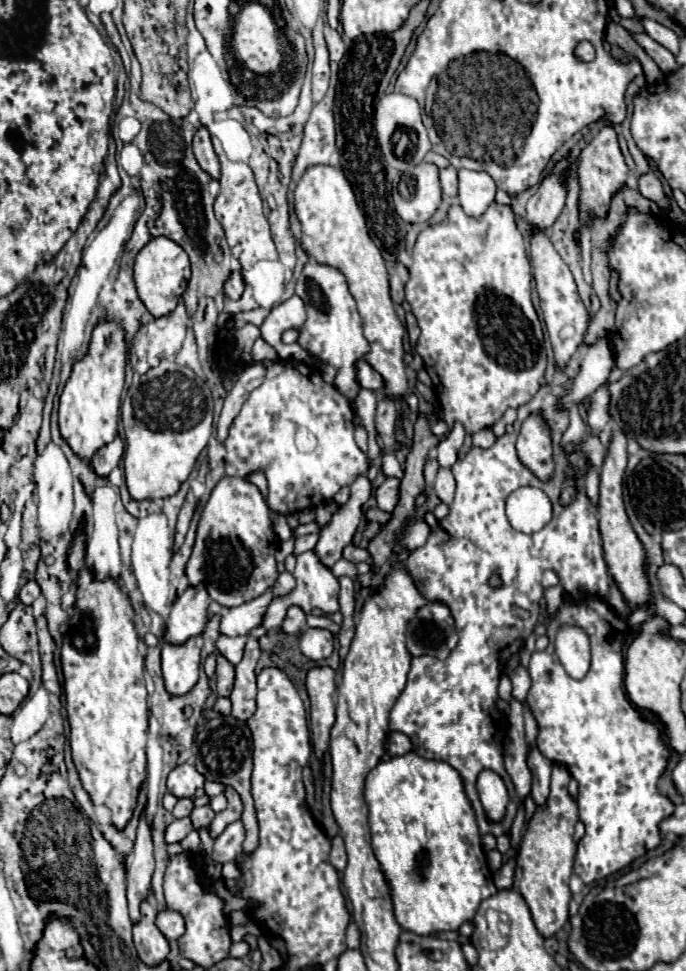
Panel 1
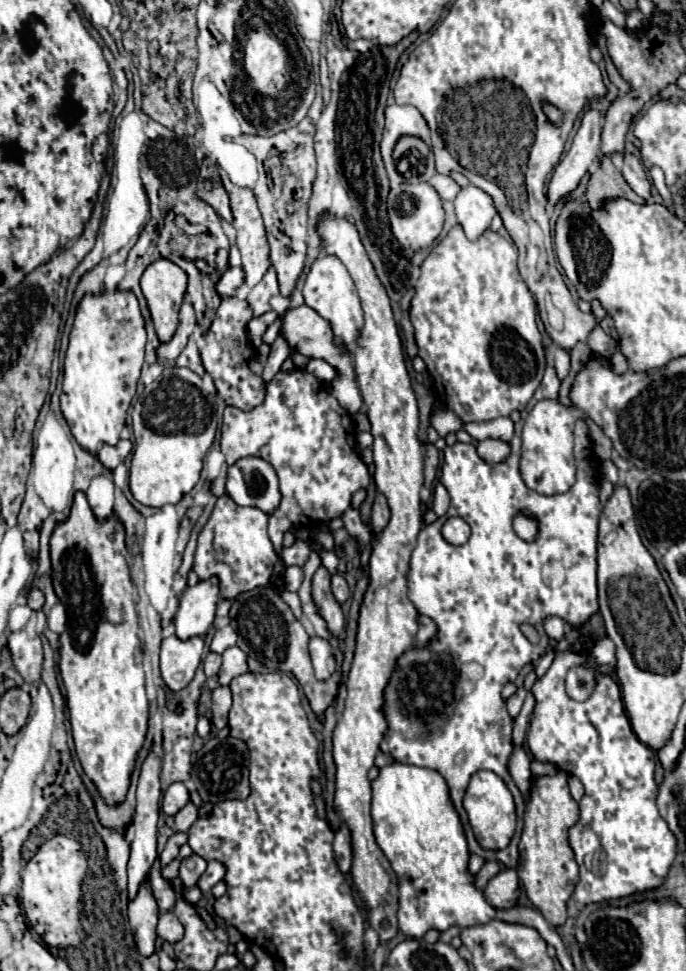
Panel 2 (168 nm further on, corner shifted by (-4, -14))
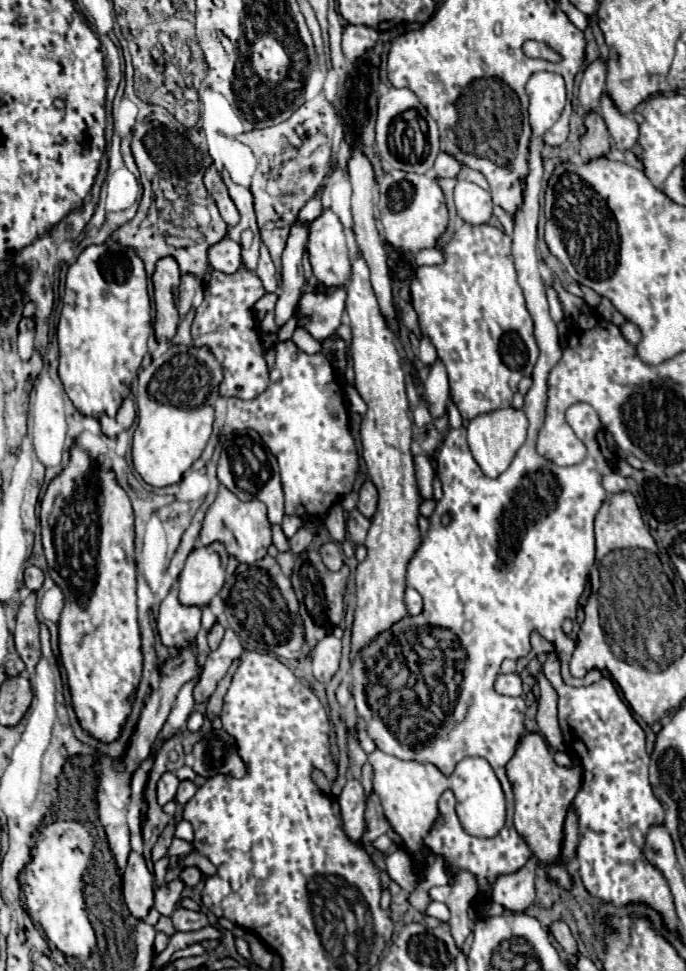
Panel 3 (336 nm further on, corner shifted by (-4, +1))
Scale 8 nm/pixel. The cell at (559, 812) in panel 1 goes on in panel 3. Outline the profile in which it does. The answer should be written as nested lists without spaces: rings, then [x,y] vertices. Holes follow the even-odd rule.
[[[526,734],[518,742],[516,754],[506,766],[508,778],[514,788],[514,826],[518,834],[526,840],[532,854],[542,864],[558,864],[562,860],[562,844],[564,844],[564,820],[570,810],[574,796],[582,784],[582,768],[574,758],[570,768],[562,768],[554,762],[554,756],[540,734]]]

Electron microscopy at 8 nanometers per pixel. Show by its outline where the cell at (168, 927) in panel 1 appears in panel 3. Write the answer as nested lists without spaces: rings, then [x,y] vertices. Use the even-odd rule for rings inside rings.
[[[174,880],[162,888],[156,890],[156,896],[154,896],[154,908],[162,914],[162,916],[172,916],[172,912],[176,910],[178,906],[178,900],[180,900],[180,892],[184,888],[182,880]]]

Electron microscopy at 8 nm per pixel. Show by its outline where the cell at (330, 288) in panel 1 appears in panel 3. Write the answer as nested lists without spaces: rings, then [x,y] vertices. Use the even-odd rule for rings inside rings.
[[[322,210],[322,214],[312,222],[308,236],[308,254],[312,264],[312,274],[320,288],[338,290],[346,286],[350,276],[350,258],[344,228],[332,210]]]

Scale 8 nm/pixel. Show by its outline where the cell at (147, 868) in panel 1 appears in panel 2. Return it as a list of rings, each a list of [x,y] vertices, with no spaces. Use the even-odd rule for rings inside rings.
[[[150,751],[148,757],[142,761],[142,771],[140,771],[138,789],[136,789],[136,813],[134,813],[132,824],[125,832],[126,840],[130,845],[130,859],[128,859],[128,895],[130,899],[136,897],[140,883],[148,875],[148,869],[152,867],[154,859],[158,857],[156,855],[156,821],[160,813],[160,779],[158,779],[160,769],[162,769],[160,757],[154,755],[154,751]]]

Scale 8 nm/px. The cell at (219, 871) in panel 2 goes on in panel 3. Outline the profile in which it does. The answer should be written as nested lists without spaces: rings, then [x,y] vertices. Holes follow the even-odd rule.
[[[186,866],[180,874],[180,880],[186,884],[186,886],[196,886],[200,880],[202,880],[202,870],[196,868],[196,866]]]

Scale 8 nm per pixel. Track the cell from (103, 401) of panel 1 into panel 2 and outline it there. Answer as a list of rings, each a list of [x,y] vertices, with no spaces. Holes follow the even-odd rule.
[[[102,289],[100,293],[86,293],[82,297],[64,357],[60,407],[72,435],[84,449],[96,453],[104,443],[118,443],[144,365],[144,345],[144,319],[132,291]]]

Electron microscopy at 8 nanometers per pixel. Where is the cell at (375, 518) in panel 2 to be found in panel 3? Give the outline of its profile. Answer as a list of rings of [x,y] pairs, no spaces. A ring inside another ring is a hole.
[[[366,480],[362,490],[360,490],[360,498],[358,498],[358,510],[366,516],[372,518],[374,512],[378,508],[378,490],[374,486],[372,480]]]

